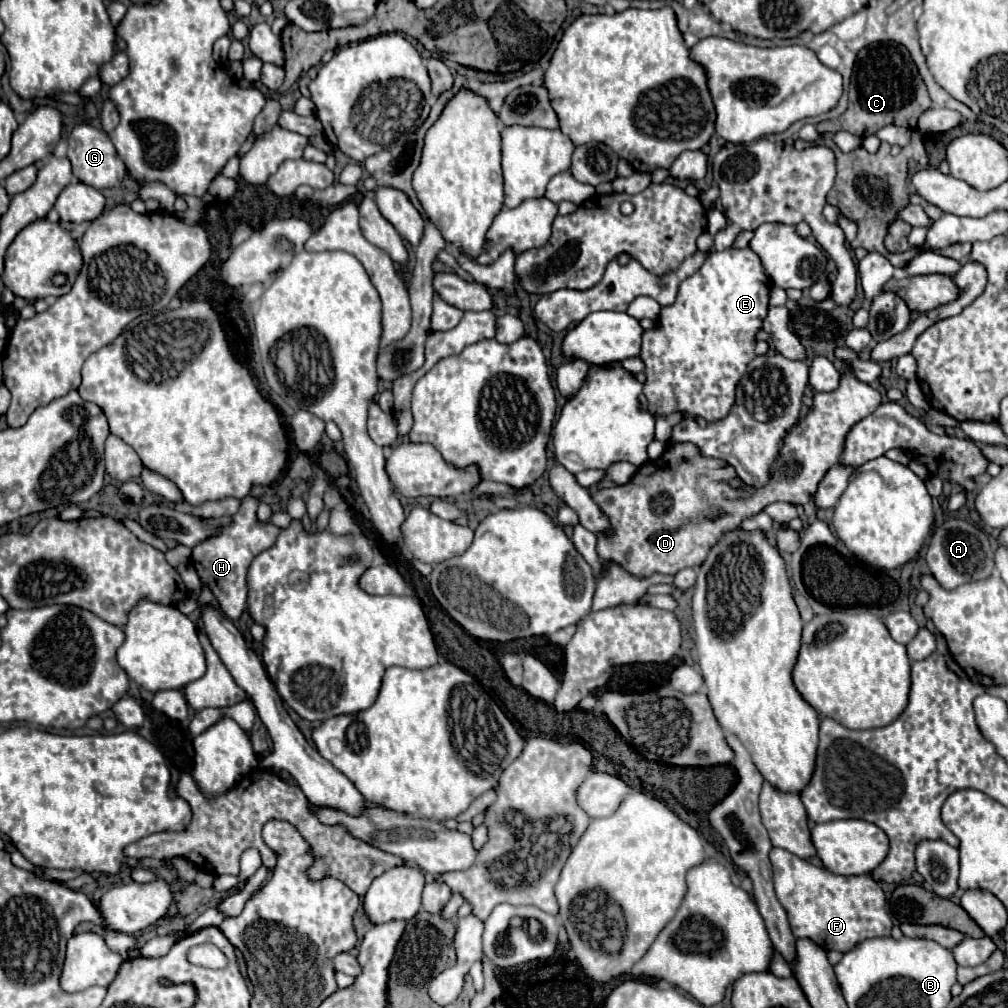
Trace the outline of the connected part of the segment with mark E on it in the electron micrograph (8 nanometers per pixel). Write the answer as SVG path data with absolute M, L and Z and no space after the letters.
M727 248L723 252L713 252L703 268L681 282L677 298L671 306L663 306L657 326L643 332L643 344L639 358L645 364L645 384L643 394L649 402L649 412L659 416L671 416L681 412L683 418L695 420L705 418L707 422L723 420L735 404L735 392L747 364L755 354L755 336L763 328L769 306L769 278L763 272L761 260L751 248L735 250Z

